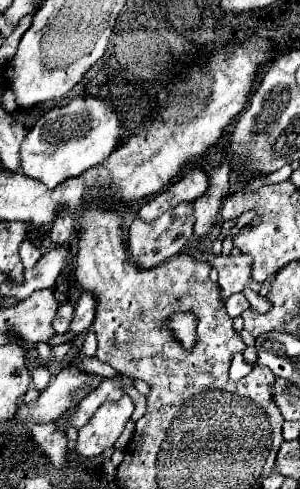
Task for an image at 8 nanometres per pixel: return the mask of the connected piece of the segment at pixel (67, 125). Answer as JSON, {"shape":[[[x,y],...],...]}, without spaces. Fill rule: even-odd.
{"shape":[[[74,98],[64,106],[56,106],[34,124],[22,142],[22,172],[34,180],[42,180],[48,188],[58,186],[66,178],[80,176],[92,166],[102,164],[116,148],[120,138],[120,118],[114,106],[102,98]]]}

